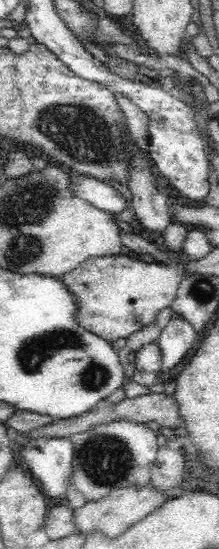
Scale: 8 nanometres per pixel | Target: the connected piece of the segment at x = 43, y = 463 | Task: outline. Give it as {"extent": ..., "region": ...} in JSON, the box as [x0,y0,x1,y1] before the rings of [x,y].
{"extent":[17,437,75,501],"region":[[[38,437],[29,440],[20,449],[17,450],[17,455],[26,463],[32,476],[38,478],[42,491],[49,497],[55,498],[56,501],[65,499],[66,485],[69,483],[67,475],[70,473],[73,453],[75,451],[70,437]]]}

